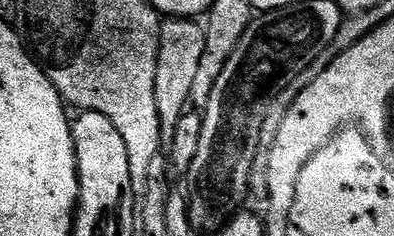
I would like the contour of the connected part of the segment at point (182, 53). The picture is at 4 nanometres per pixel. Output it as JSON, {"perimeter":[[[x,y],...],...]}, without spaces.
{"perimeter":[[[170,17],[158,29],[156,57],[156,111],[160,117],[163,140],[170,141],[183,114],[191,106],[194,86],[206,59],[206,31],[194,17]]]}

